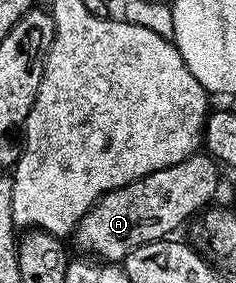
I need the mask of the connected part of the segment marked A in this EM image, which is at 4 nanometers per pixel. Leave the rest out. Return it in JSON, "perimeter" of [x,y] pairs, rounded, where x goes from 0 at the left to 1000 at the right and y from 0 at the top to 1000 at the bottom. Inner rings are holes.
{"perimeter":[[[826,544],[746,587],[648,604],[576,643],[436,678],[314,809],[305,848],[364,887],[352,894],[394,898],[419,922],[517,926],[568,876],[716,837],[826,746],[831,756],[877,731],[924,664],[928,604],[903,555]]]}

